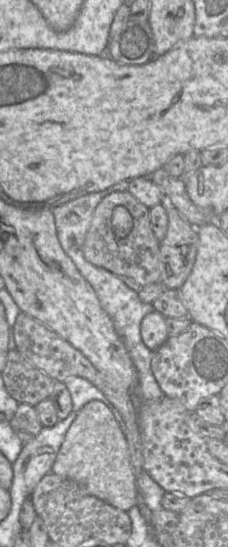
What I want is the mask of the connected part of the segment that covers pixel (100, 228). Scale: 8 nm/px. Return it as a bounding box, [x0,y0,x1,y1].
[82,191,161,286]

